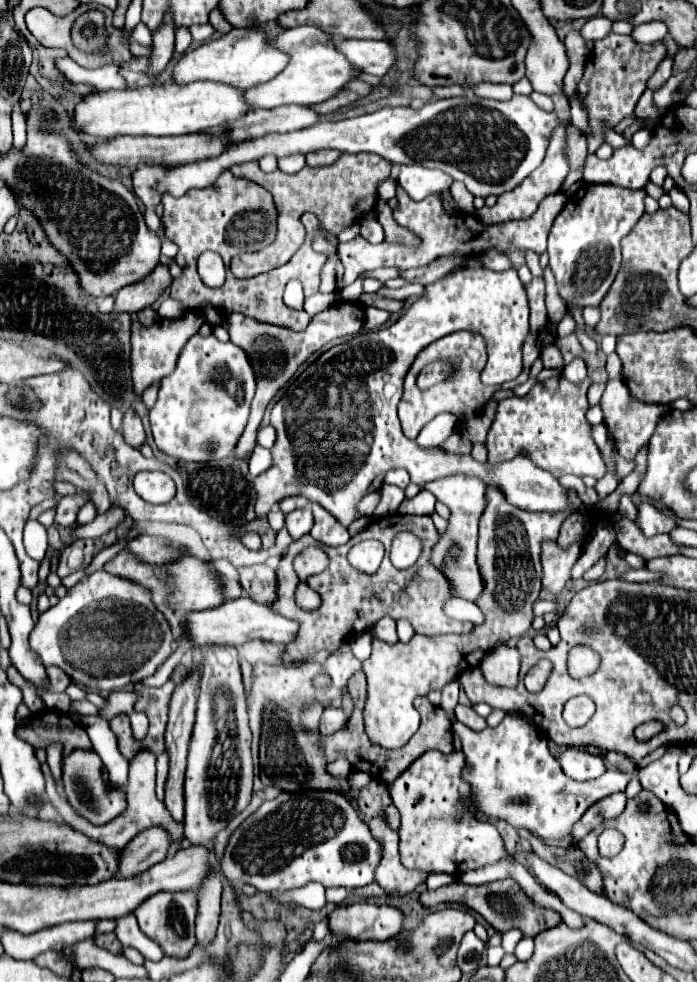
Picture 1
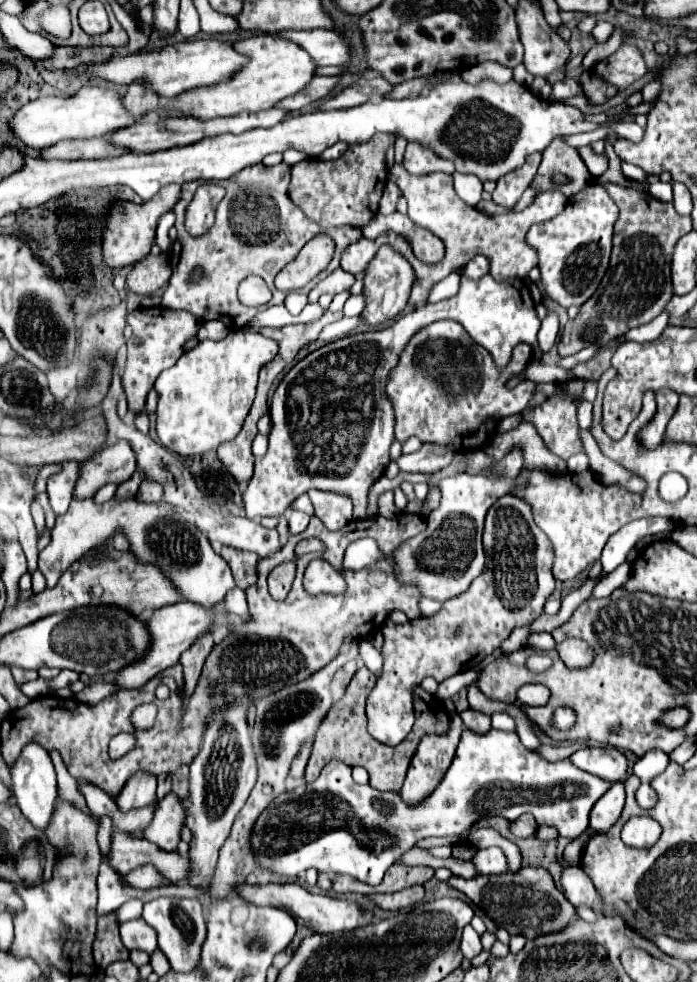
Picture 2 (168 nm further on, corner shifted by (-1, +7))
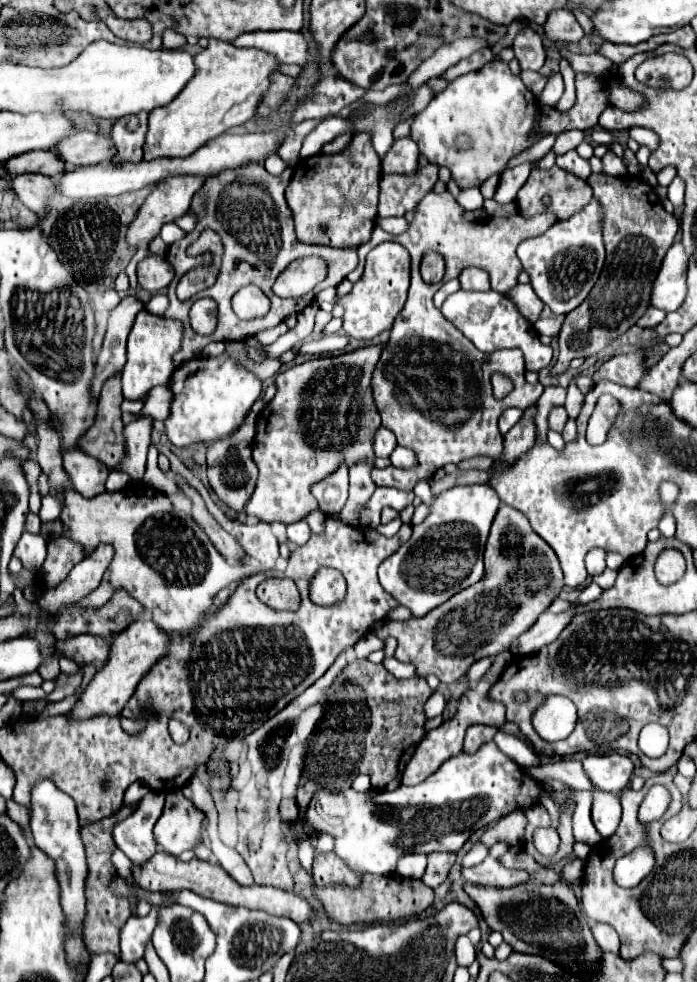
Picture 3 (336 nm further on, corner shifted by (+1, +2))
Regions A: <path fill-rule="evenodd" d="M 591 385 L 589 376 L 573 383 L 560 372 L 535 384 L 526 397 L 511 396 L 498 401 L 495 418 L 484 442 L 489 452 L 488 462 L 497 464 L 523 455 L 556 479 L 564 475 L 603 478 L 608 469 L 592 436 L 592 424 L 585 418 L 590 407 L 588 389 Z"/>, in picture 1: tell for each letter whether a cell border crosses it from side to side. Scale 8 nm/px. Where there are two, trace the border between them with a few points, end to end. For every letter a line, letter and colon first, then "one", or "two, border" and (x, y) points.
A: one

